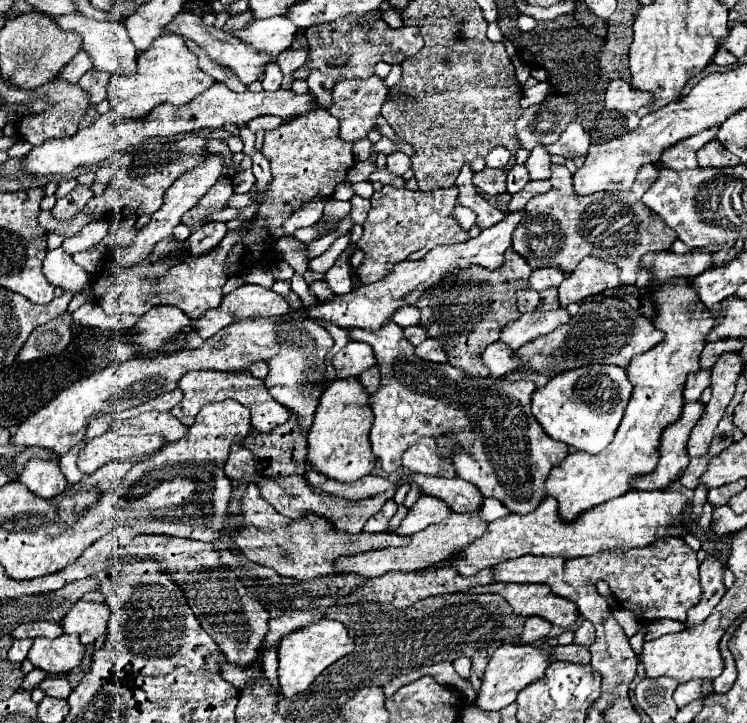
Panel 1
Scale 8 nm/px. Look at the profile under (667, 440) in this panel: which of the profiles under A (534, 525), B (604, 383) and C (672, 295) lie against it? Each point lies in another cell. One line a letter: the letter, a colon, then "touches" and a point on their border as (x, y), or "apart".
A: touches (649, 490)
B: apart
C: touches (657, 449)

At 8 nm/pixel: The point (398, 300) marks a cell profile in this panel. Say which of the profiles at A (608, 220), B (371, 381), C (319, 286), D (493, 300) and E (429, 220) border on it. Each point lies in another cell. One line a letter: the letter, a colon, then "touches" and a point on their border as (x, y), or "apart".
A: touches (515, 227)
B: apart
C: touches (326, 300)
D: touches (487, 267)
E: touches (384, 276)

